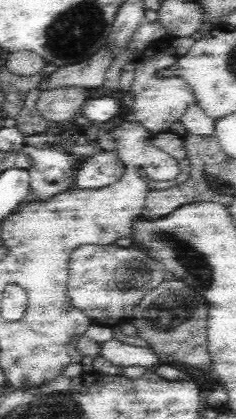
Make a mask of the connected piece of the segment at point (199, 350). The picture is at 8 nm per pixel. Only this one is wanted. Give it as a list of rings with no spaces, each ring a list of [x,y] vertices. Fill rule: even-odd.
[[[165,281],[153,289],[135,307],[129,323],[137,329],[137,337],[147,343],[161,365],[181,365],[211,373],[207,355],[207,303],[199,291],[193,291],[183,281]]]

